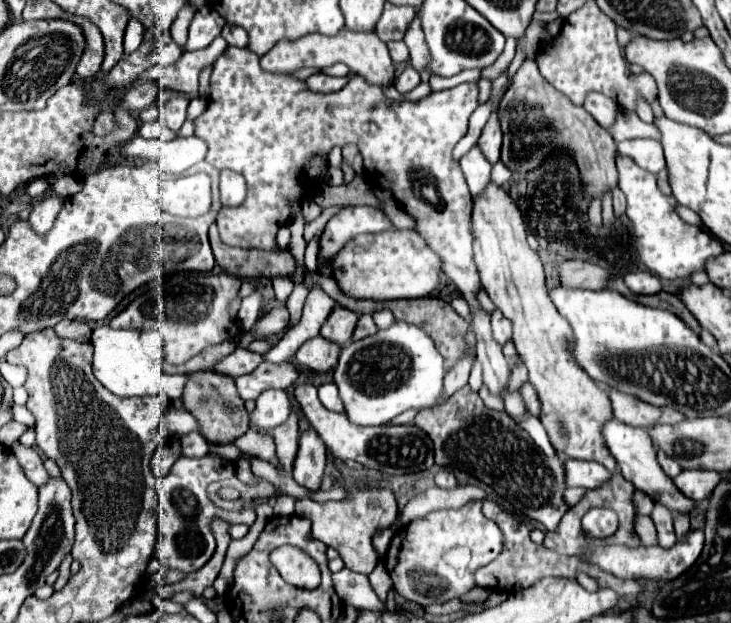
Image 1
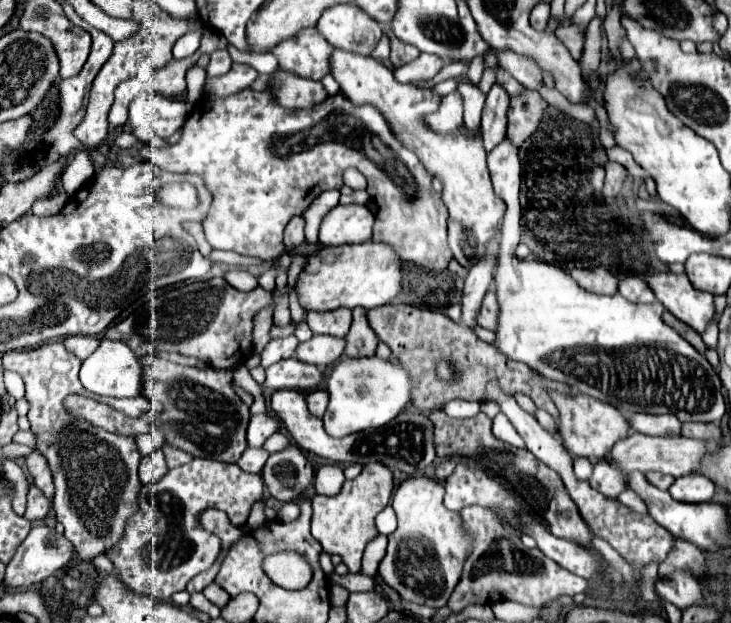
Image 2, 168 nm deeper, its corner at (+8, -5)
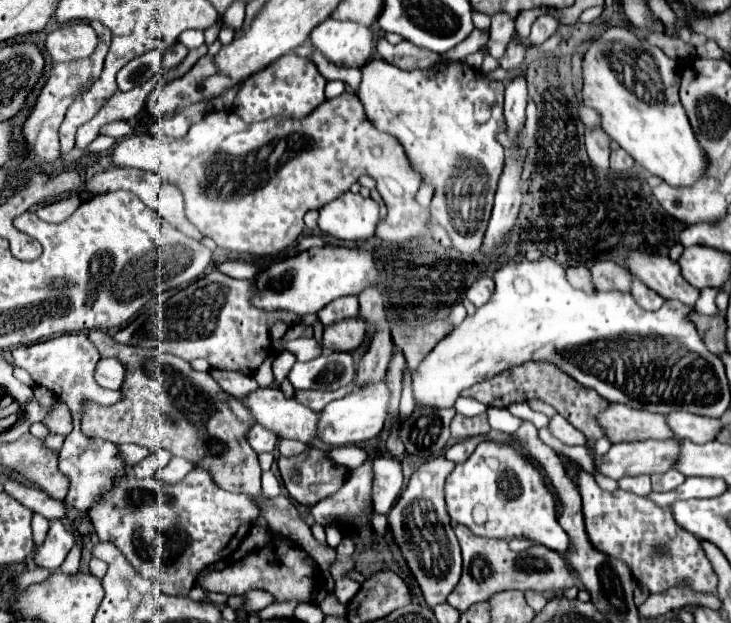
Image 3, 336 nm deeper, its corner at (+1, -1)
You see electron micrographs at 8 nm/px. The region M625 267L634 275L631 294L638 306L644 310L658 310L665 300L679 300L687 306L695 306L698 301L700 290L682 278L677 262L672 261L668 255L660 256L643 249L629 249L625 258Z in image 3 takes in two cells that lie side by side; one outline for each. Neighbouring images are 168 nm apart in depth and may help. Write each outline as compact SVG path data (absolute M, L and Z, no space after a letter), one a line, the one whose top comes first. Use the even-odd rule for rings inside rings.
M629 249L625 267L665 300L679 300L687 306L695 306L698 301L700 290L682 278L677 262L672 261L668 255Z
M633 277L631 294L635 298L635 302L648 311L655 311L660 309L665 302L665 298L662 298L660 294L654 292L651 288L648 288L644 282L638 279L638 277Z

